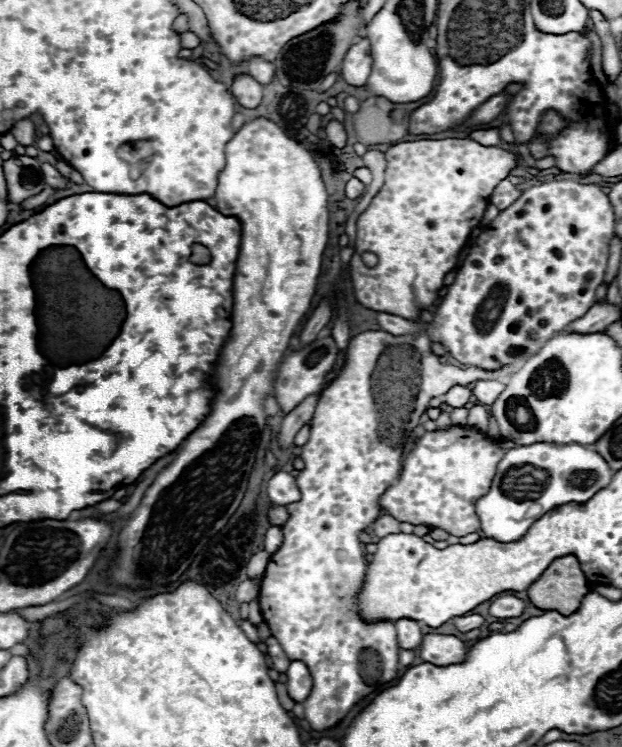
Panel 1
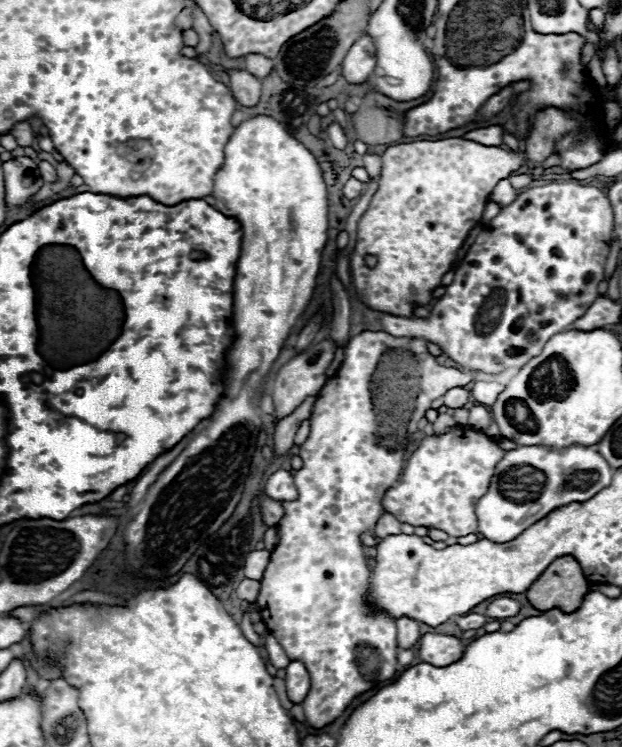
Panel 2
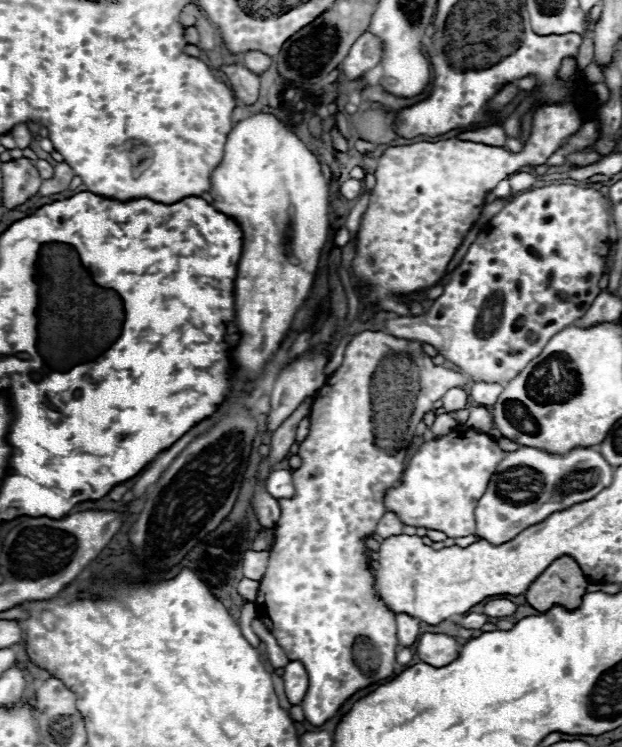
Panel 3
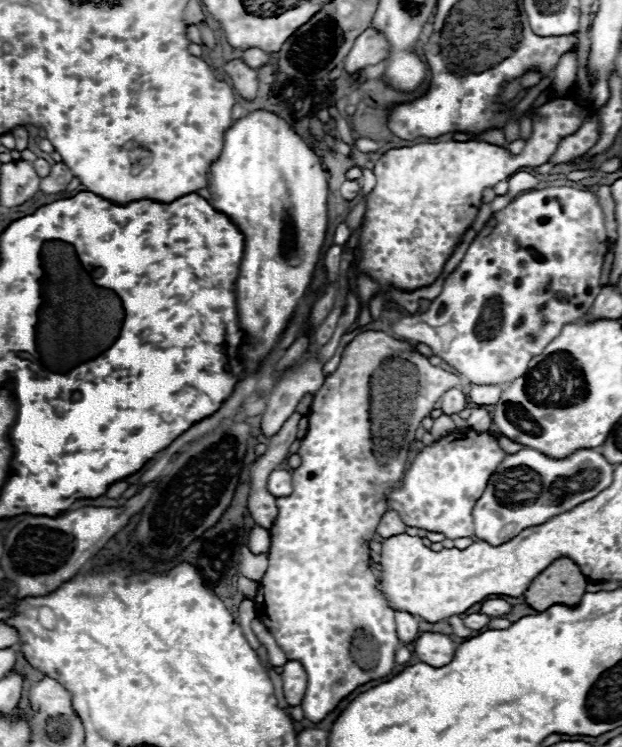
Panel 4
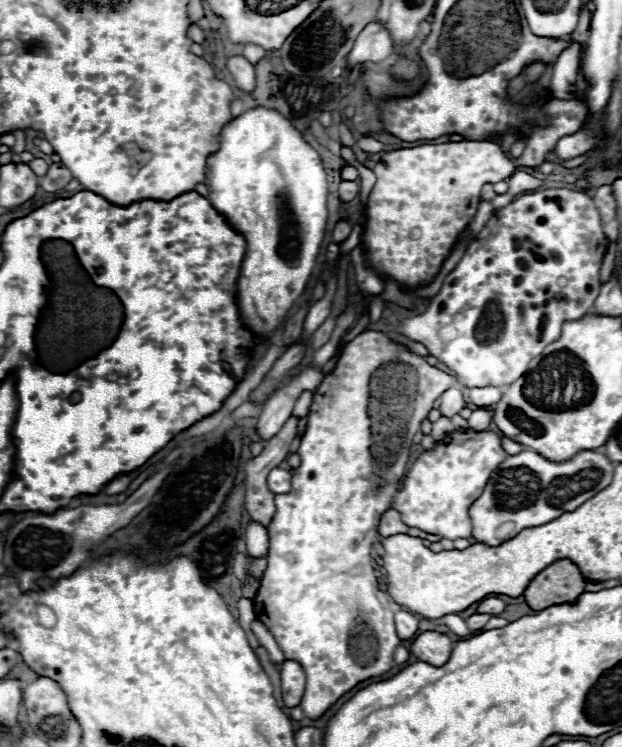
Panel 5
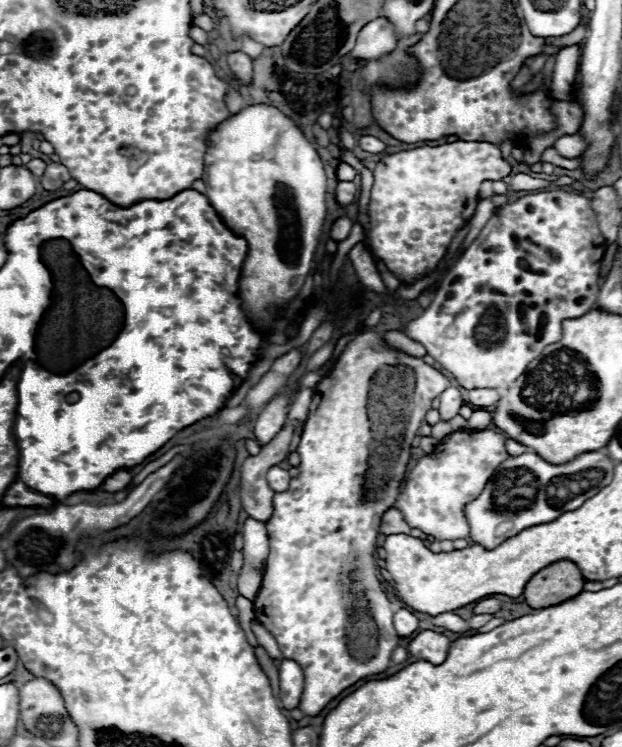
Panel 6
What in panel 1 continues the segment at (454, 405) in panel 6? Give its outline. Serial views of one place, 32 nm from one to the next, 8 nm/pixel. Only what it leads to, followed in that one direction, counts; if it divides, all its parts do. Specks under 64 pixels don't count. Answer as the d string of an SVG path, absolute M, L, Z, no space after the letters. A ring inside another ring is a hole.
M466 384L466 386L452 386L452 388L442 396L442 400L444 400L444 404L448 404L448 406L452 406L452 408L462 408L464 404L468 404L470 396L472 396L472 388Z

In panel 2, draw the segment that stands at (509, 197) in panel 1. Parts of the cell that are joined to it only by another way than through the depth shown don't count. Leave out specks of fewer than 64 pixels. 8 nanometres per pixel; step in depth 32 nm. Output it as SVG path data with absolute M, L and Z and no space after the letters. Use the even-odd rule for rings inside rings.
M504 178L502 182L498 182L498 186L492 192L492 202L500 204L500 206L508 206L510 202L514 202L514 198L518 196L518 190L512 188L512 184Z

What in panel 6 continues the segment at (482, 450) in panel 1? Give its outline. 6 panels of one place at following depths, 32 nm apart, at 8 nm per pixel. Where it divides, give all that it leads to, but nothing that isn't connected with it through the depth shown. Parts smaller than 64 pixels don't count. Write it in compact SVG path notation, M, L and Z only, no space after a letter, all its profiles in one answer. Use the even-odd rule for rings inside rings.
M462 430L448 434L434 452L424 454L408 472L394 508L402 510L410 528L418 528L436 540L468 538L470 526L464 508L482 494L494 470L508 458L504 440L504 434L496 430Z

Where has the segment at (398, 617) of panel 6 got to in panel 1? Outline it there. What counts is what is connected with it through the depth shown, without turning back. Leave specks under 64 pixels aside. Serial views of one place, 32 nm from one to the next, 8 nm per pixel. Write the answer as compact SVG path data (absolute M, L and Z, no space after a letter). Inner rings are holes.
M396 620L394 622L396 626L396 634L398 634L398 644L402 650L414 650L422 644L422 638L424 634L420 632L420 626L416 620Z

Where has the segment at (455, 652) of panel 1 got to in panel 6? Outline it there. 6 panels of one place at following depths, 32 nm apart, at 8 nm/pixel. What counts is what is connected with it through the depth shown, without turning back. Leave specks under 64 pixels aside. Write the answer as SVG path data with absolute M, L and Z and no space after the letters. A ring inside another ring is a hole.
M422 630L410 640L408 652L420 660L426 660L426 662L432 662L434 666L438 666L446 660L450 644L452 642L444 634L438 634L432 630Z

